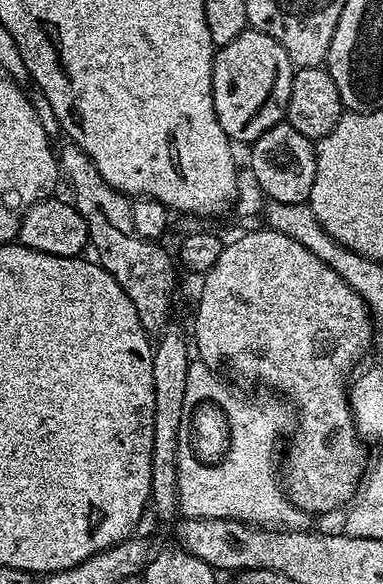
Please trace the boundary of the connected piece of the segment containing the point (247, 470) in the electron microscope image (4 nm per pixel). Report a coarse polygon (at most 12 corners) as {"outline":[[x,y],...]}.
{"outline":[[192,359],[178,511],[303,530],[275,443],[293,412]]}

